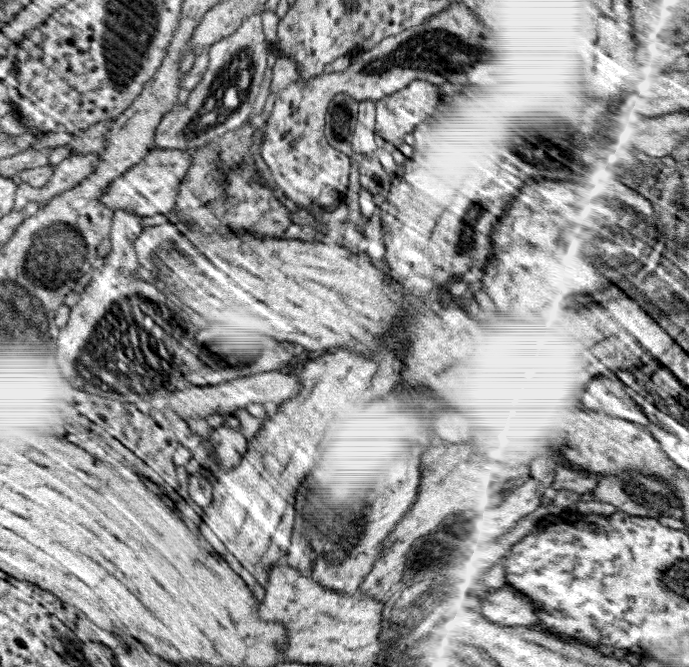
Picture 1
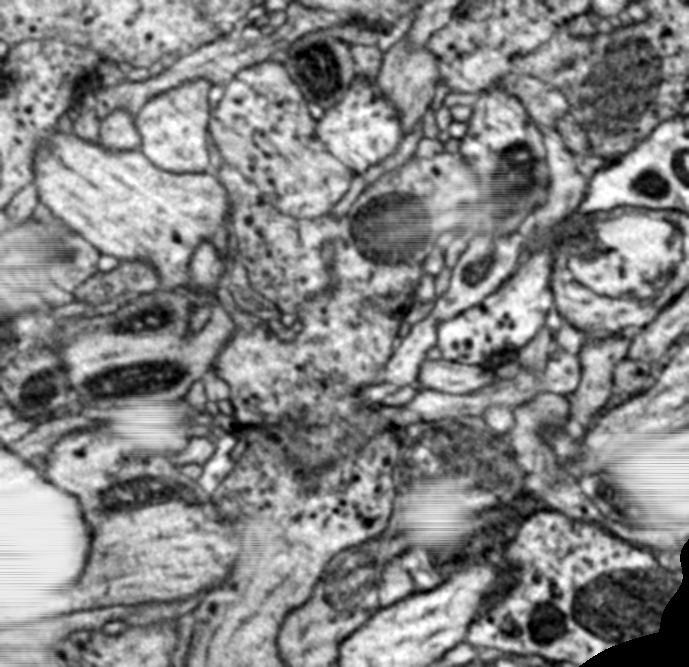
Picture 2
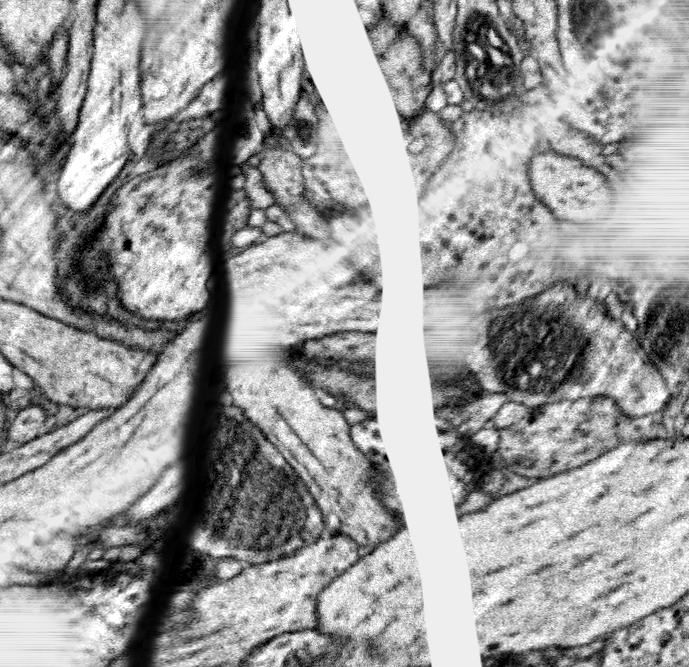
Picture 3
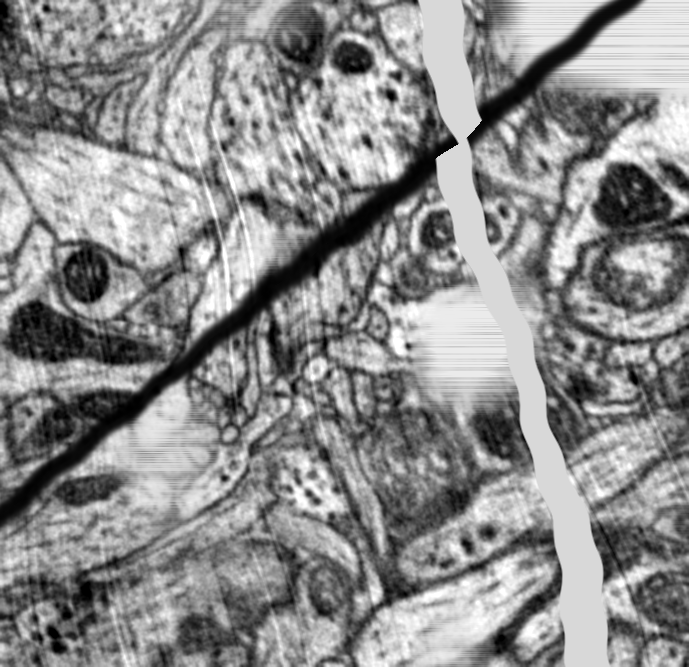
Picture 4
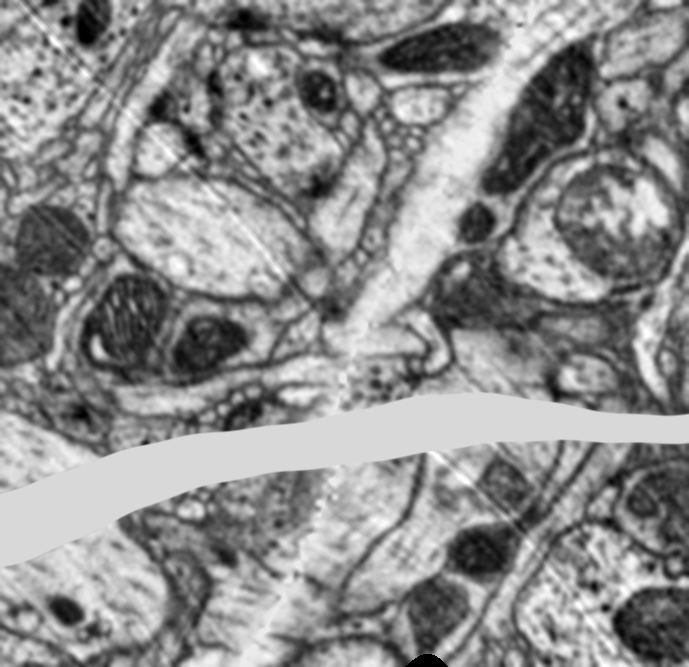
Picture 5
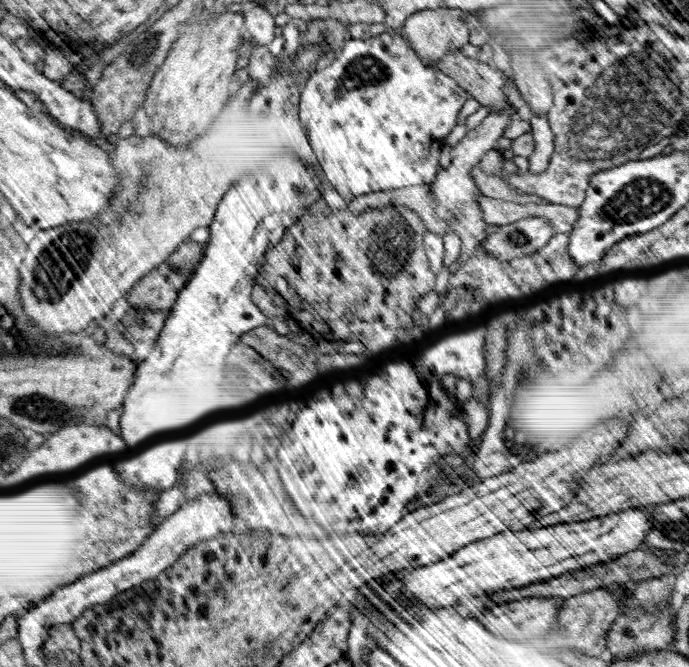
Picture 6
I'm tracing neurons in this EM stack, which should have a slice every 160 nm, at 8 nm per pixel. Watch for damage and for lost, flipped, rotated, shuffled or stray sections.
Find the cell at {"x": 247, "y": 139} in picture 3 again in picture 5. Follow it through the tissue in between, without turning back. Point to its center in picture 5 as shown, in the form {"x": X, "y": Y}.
{"x": 419, "y": 107}

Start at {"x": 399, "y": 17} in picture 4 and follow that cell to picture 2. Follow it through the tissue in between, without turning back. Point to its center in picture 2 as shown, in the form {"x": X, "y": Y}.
{"x": 410, "y": 78}

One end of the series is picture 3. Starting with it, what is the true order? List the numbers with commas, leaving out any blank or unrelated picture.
3, 1, 5, 2, 4, 6

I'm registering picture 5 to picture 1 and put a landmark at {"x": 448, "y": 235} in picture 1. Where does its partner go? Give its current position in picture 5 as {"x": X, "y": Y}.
{"x": 456, "y": 213}

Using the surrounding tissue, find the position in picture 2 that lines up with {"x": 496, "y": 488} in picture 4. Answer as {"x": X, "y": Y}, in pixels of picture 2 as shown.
{"x": 515, "y": 485}

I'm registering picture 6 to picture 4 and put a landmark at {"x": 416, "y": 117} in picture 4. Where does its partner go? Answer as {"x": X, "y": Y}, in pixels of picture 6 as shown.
{"x": 431, "y": 123}

